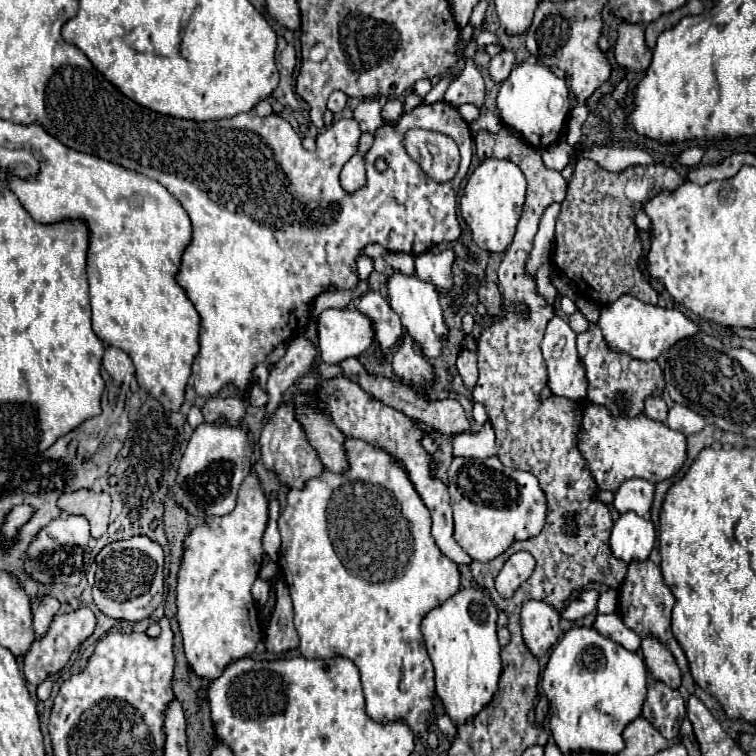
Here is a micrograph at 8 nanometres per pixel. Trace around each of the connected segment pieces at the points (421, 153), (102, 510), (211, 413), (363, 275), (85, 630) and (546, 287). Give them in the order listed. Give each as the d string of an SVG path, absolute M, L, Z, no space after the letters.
M414 128L406 138L406 146L410 158L414 158L434 182L444 184L452 180L452 176L456 176L460 152L450 136L442 132Z
M76 490L58 498L58 508L68 514L86 516L90 522L92 538L100 538L108 530L108 516L110 516L110 496L100 492L94 494L92 490Z
M216 396L216 398L206 400L206 404L202 406L202 414L204 414L204 418L206 418L208 424L224 418L226 424L238 426L240 420L244 418L244 412L246 412L244 402L238 396L230 396L230 398Z
M361 255L358 258L358 276L360 276L360 280L366 280L372 270L374 270L374 260L368 258L368 256Z
M86 606L74 610L74 612L68 612L68 614L62 614L62 616L54 616L50 626L48 626L48 632L34 640L26 652L26 656L22 658L24 662L24 676L30 684L38 686L42 680L46 680L48 676L56 676L66 664L68 664L68 658L70 654L74 652L76 646L80 646L92 632L94 632L94 626L96 626L96 618L94 618L94 612Z
M542 264L538 268L538 274L536 274L536 292L550 304L554 306L556 298L558 298L558 292L556 288L550 284L550 266L548 264Z

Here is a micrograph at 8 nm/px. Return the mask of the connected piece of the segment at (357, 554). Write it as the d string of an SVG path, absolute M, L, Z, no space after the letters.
M346 440L346 452L348 452L348 462L350 470L346 474L334 474L330 470L324 470L322 476L308 480L306 488L296 490L292 488L286 498L286 506L280 512L278 518L278 530L282 536L282 548L280 548L280 566L284 570L284 578L290 588L290 596L294 602L294 624L300 636L300 652L304 658L332 658L332 656L344 656L356 664L362 676L362 686L364 686L364 698L366 698L366 714L374 722L392 722L392 720L404 720L406 726L414 732L420 734L428 730L428 726L434 722L434 708L432 708L432 698L434 698L434 670L432 662L428 658L424 638L420 632L420 622L422 618L436 606L440 606L444 600L454 596L460 586L460 572L456 562L448 560L440 548L436 546L432 534L430 534L430 512L420 500L418 492L414 490L412 482L408 480L404 468L396 464L390 454L366 444L364 440Z

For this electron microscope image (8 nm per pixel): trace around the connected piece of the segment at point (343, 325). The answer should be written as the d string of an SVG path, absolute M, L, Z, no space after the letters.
M324 310L318 320L320 360L340 364L346 358L358 358L374 340L374 328L368 316L358 310Z

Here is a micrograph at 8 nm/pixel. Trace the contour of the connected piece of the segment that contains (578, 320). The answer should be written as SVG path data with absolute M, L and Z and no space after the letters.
M574 312L574 314L570 316L570 328L572 328L576 334L586 332L586 328L588 328L588 320L584 318L582 312Z

